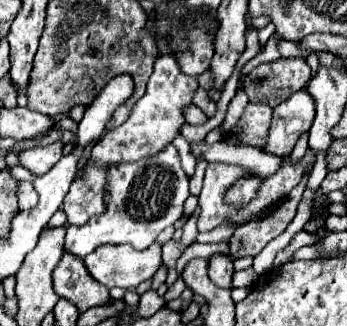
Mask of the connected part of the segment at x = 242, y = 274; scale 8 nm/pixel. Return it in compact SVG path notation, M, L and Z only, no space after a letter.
M252 267L244 269L244 271L236 271L232 287L246 287L246 289L250 289L250 287L254 287L256 279L258 279L258 275L256 275L256 271Z

